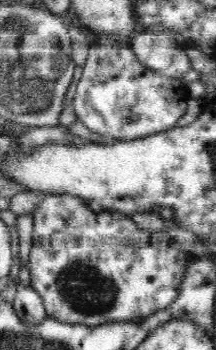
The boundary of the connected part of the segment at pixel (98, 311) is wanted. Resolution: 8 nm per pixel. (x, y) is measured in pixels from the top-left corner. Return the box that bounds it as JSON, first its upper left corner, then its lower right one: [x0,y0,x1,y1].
[29,195,196,326]

